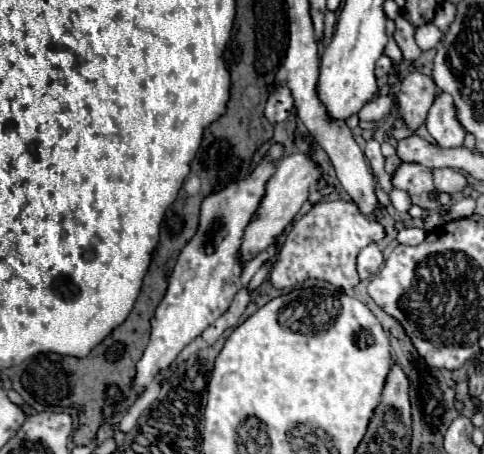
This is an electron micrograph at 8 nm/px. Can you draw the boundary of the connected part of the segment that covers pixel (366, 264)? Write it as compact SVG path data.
M371 243L371 245L367 245L361 253L359 253L359 257L357 257L357 271L359 271L359 277L361 279L369 279L381 265L383 265L383 253L381 253L381 249L375 245L375 243Z

